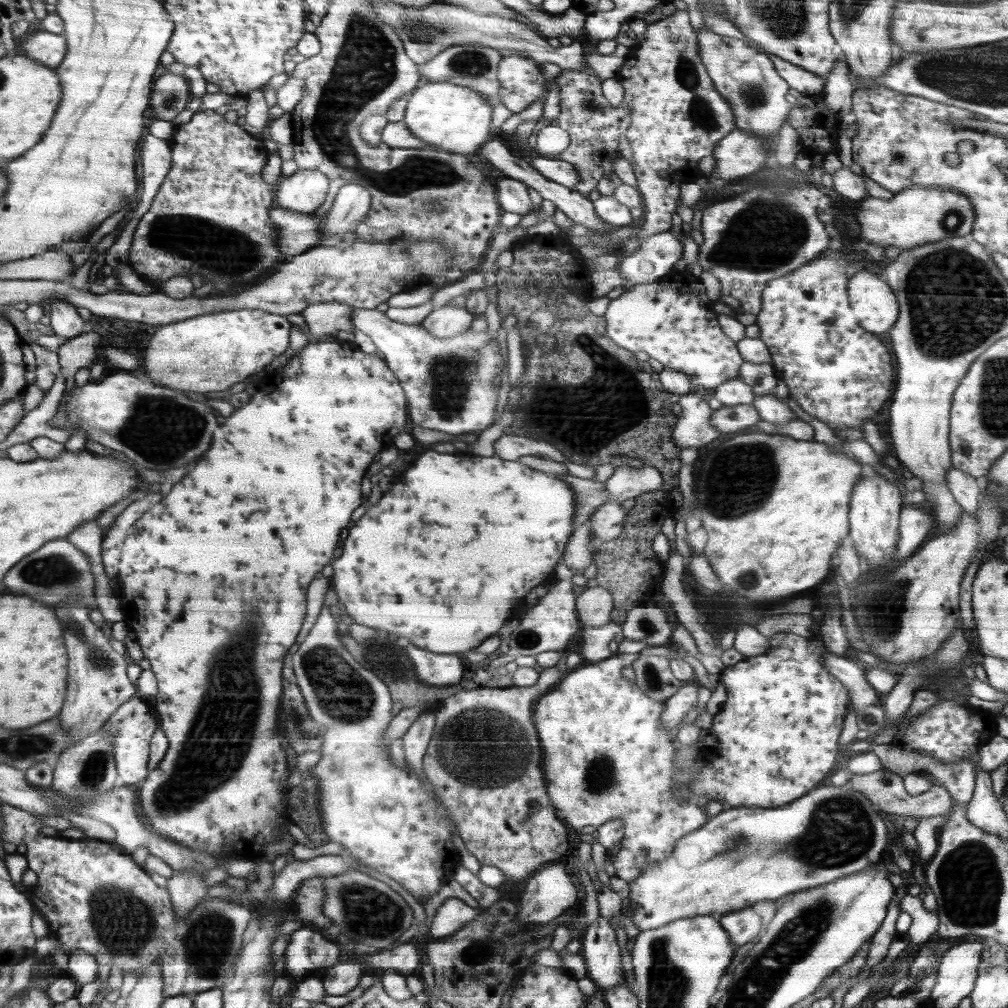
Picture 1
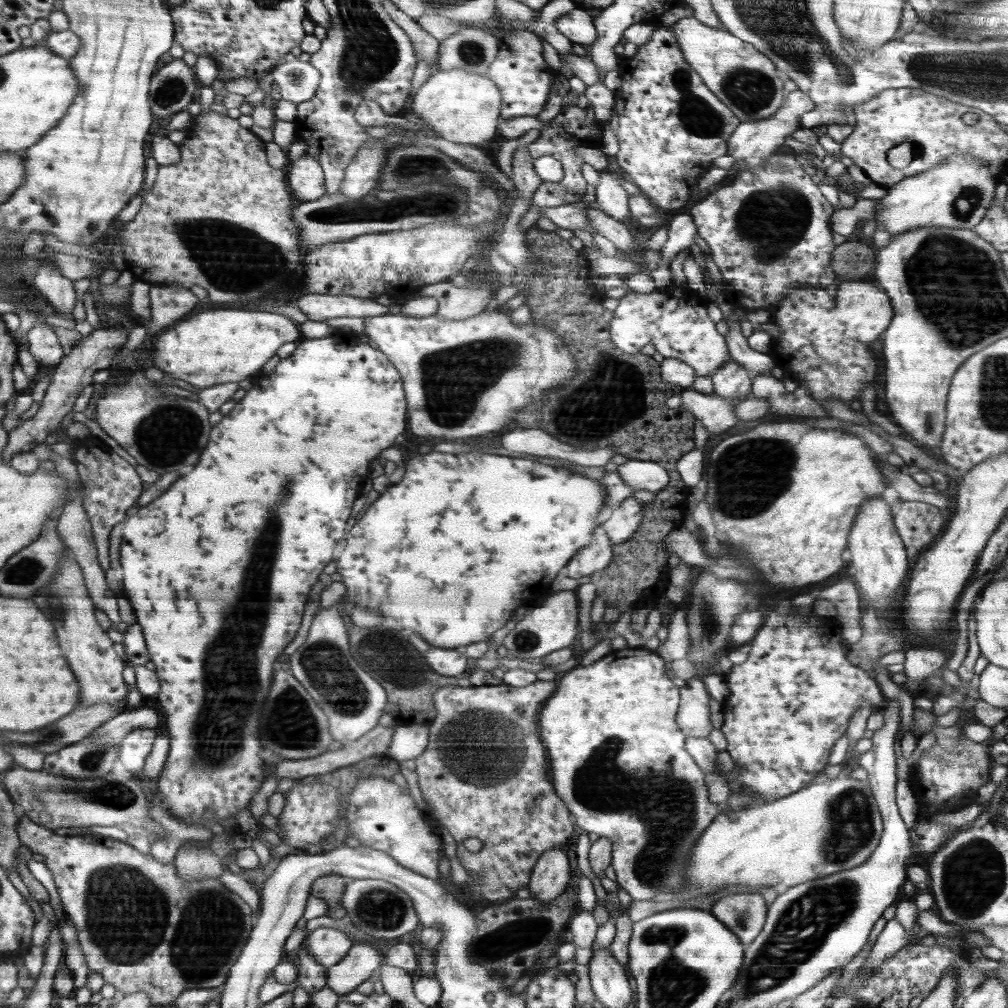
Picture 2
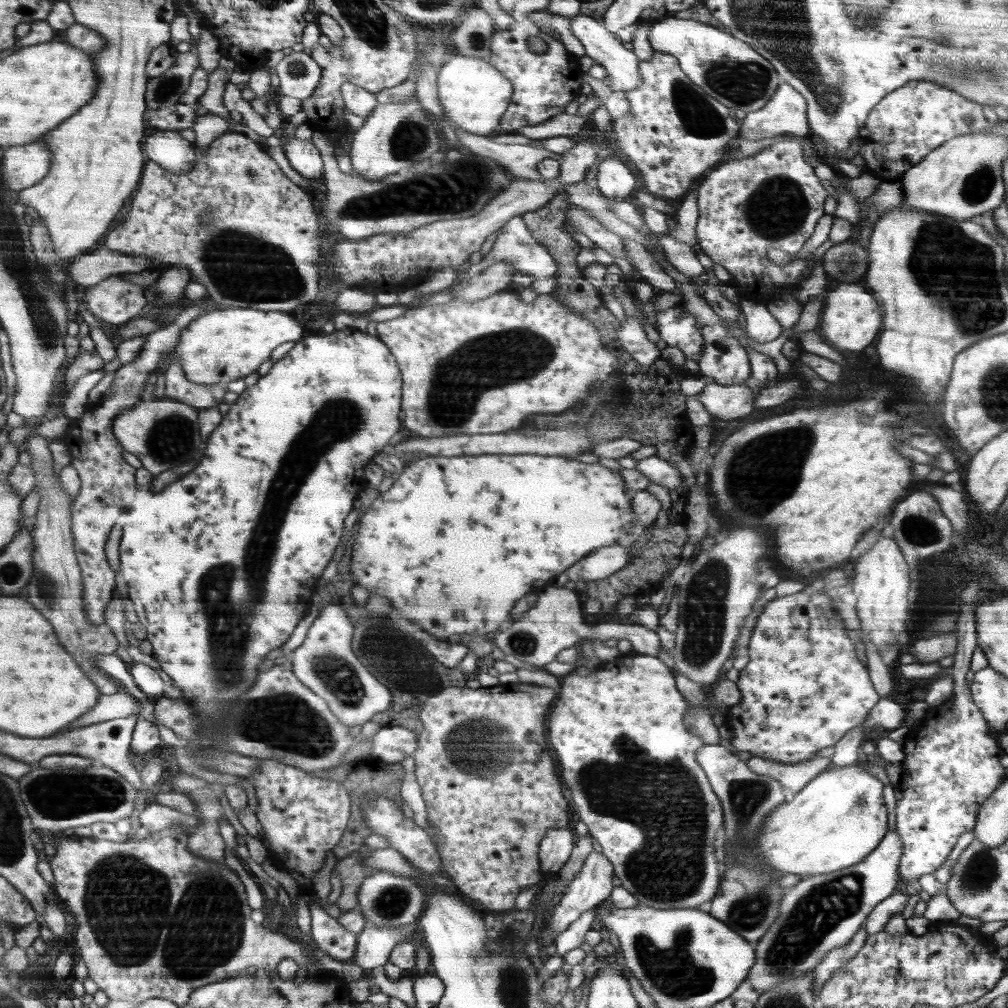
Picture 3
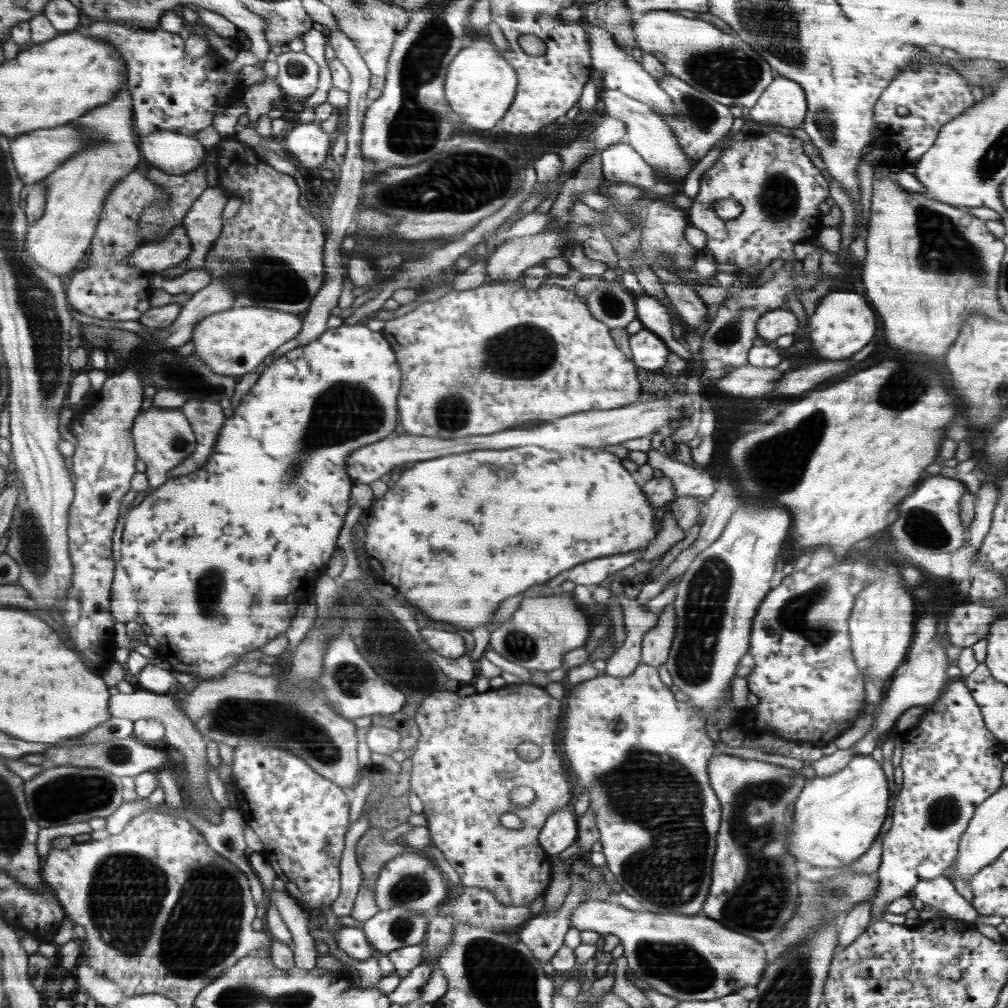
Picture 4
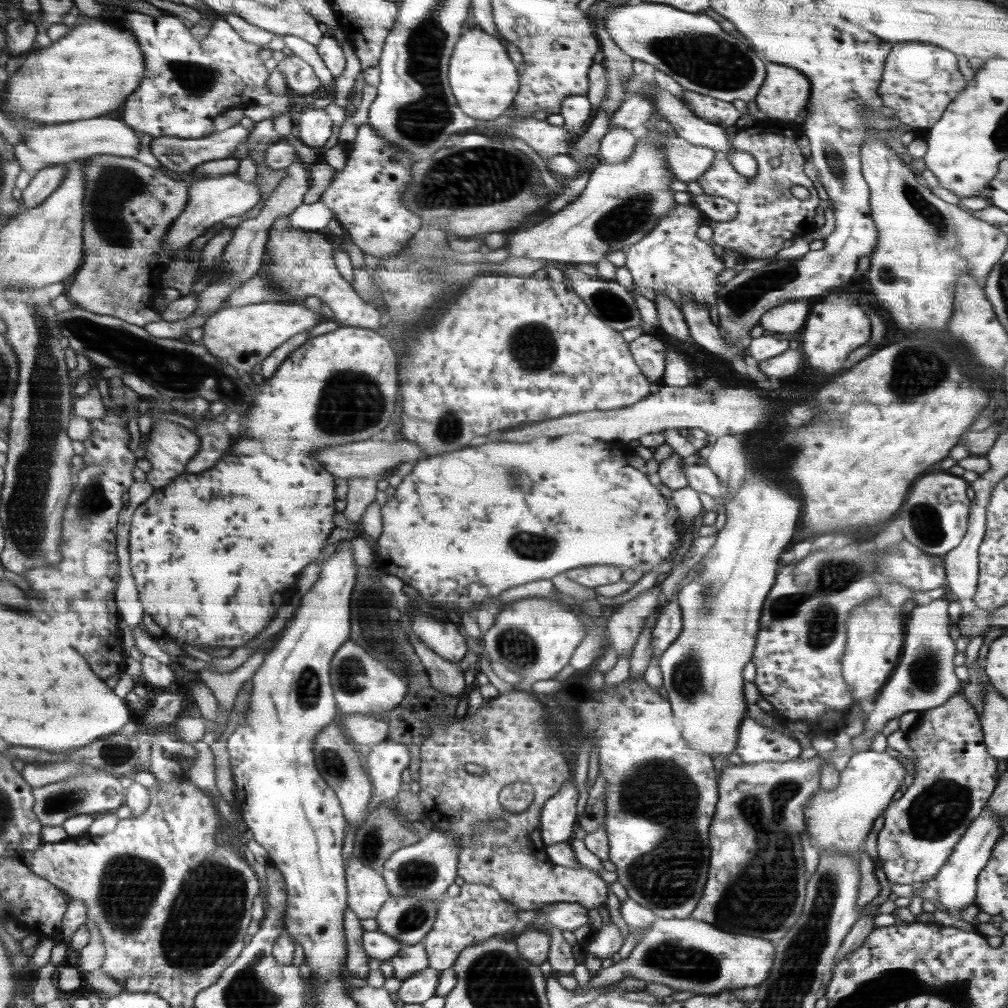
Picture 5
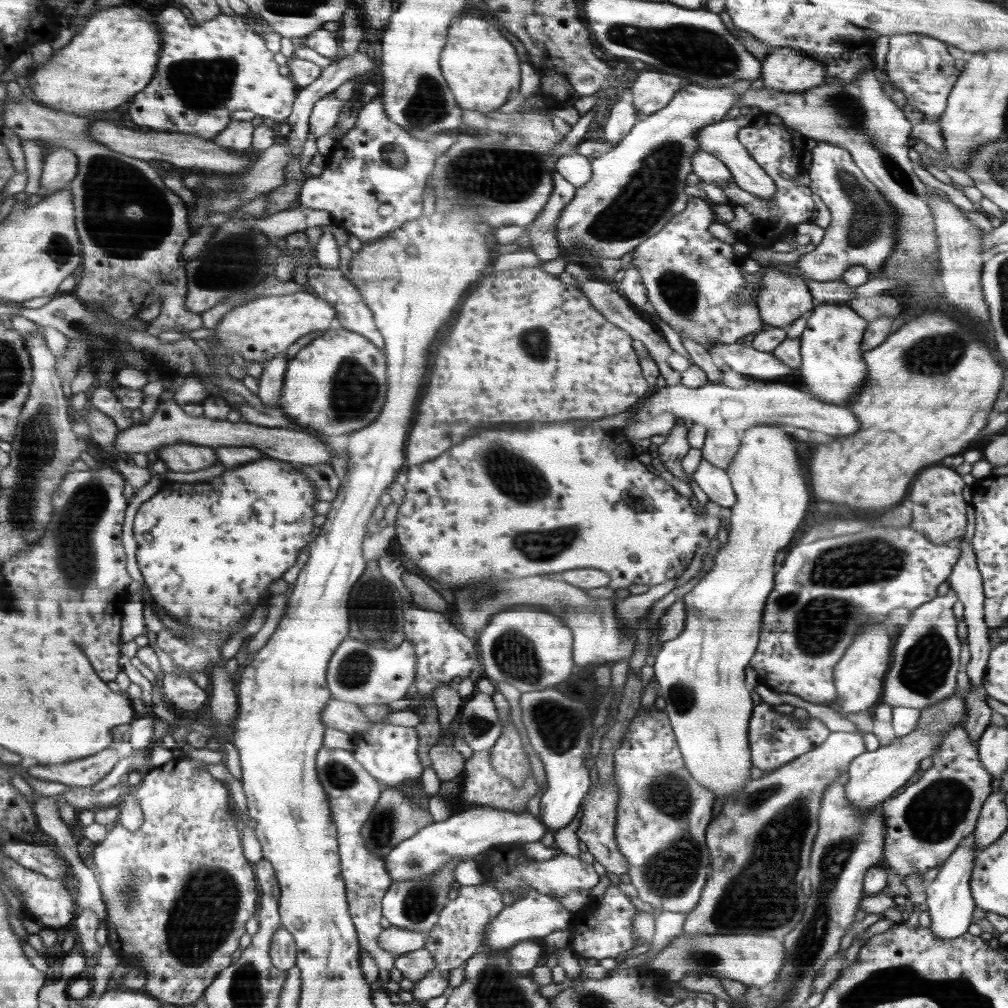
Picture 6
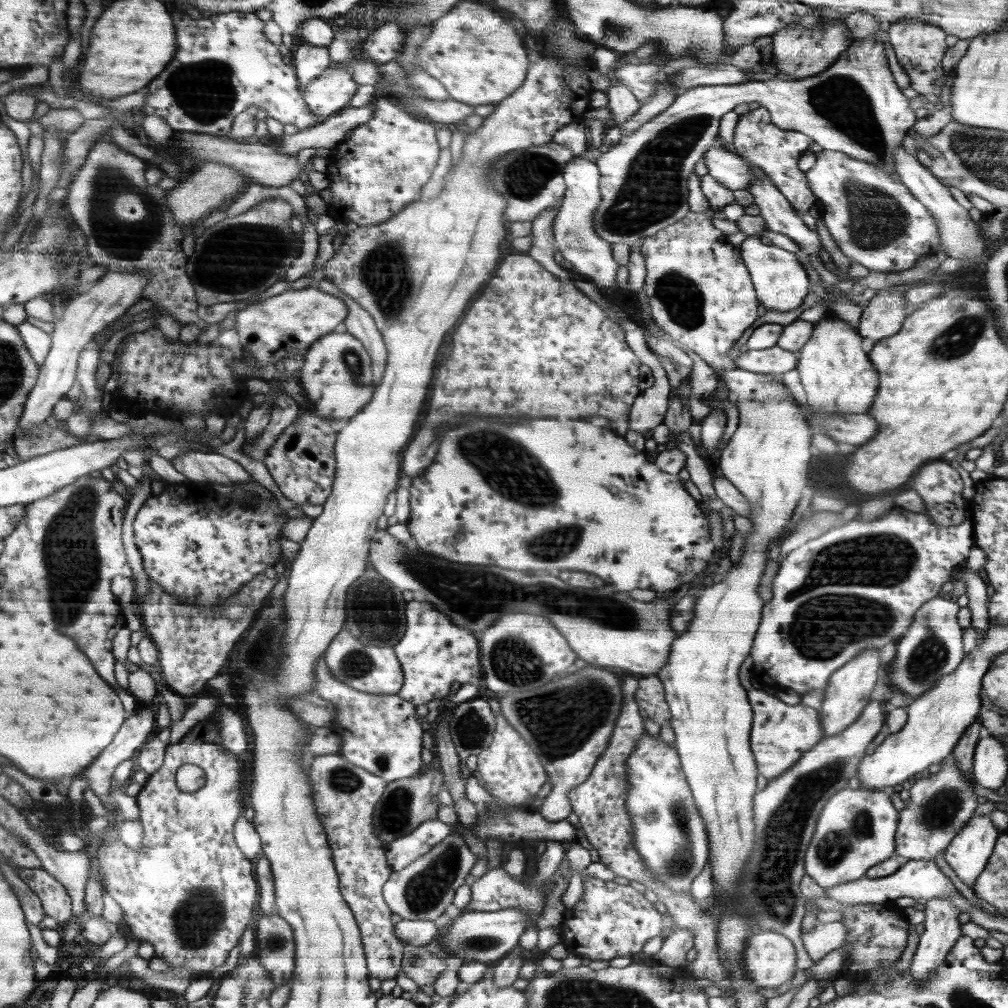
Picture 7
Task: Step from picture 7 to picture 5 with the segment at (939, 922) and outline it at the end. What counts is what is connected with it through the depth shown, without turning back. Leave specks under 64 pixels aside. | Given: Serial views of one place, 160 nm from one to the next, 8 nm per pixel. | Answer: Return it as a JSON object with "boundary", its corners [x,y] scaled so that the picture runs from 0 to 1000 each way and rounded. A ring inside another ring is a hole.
{"boundary":[[[976,803],[956,824],[952,833],[948,836],[944,847],[940,850],[938,857],[933,861],[933,866],[929,868],[927,873],[930,875],[931,889],[929,896],[938,899],[936,903],[938,906],[944,906],[948,911],[955,901],[964,898],[967,895],[967,887],[969,884],[969,873],[976,859],[980,857],[985,841],[988,836],[995,830],[996,815],[993,812],[982,803]]]}

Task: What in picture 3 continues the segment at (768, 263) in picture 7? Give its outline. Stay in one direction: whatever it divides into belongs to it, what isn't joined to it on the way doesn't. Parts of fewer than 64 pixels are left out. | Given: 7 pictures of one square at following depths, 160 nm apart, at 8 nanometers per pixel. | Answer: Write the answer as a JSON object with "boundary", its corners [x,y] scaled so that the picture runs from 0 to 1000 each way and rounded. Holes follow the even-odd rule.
{"boundary":[[[735,296],[734,304],[739,312],[741,333],[746,337],[757,341],[774,333],[777,323],[759,303]]]}

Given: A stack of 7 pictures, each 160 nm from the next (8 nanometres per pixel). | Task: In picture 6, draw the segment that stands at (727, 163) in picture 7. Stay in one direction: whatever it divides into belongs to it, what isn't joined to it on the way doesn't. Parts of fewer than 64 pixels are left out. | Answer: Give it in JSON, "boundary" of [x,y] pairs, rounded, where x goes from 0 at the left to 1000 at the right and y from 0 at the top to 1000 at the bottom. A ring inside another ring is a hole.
{"boundary":[[[696,148],[686,155],[687,173],[689,173],[694,180],[708,183],[722,183],[728,181],[726,172],[722,165],[718,164],[713,157]]]}

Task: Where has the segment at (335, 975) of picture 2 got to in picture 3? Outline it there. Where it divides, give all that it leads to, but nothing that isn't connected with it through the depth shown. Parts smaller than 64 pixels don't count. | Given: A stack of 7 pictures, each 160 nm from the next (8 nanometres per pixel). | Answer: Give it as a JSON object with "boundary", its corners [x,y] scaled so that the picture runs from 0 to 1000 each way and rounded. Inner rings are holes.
{"boundary":[[[367,915],[354,927],[356,938],[352,940],[352,951],[348,952],[360,962],[374,962],[385,953],[389,941],[411,926],[413,920],[408,918],[395,921],[375,921]]]}

